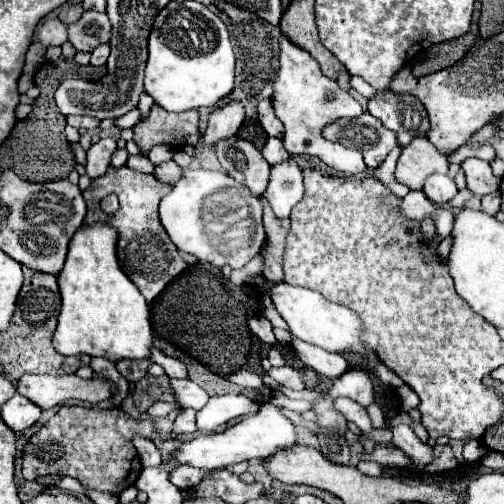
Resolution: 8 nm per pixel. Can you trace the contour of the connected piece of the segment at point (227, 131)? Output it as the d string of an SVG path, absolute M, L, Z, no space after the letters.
M229 102L221 108L217 108L211 116L209 116L209 124L205 130L205 144L215 144L219 140L231 138L237 134L239 126L245 120L245 110L241 102Z

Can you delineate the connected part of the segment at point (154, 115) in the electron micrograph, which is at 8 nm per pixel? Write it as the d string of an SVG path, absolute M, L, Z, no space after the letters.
M155 104L151 114L133 126L133 140L141 146L143 154L147 154L157 144L171 144L173 148L181 148L185 144L195 146L199 140L197 122L199 114L195 110L173 114Z

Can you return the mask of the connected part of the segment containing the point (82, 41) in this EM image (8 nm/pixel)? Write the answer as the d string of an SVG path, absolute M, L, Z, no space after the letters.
M87 10L77 22L69 24L69 42L83 52L93 52L99 44L111 40L111 22L107 14Z

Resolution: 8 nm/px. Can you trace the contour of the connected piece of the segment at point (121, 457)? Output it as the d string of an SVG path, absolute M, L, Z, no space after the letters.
M61 406L59 412L37 432L29 438L23 454L23 478L35 480L39 476L47 474L59 474L59 476L71 476L77 478L85 488L101 490L101 492L113 492L119 494L127 486L133 486L139 472L141 462L137 456L137 450L131 442L135 434L155 438L155 424L151 420L133 420L123 410L99 410L99 408L81 408L81 406Z

